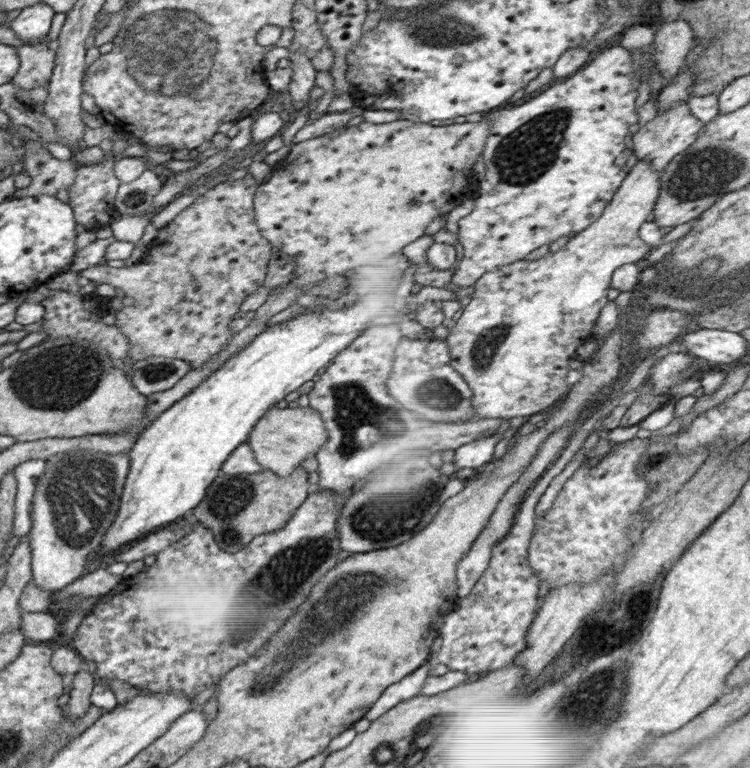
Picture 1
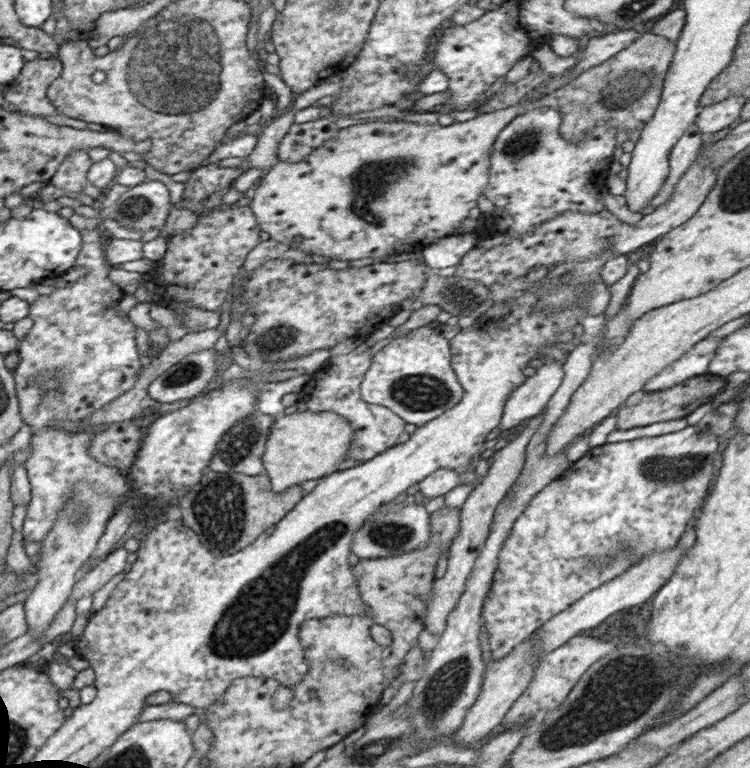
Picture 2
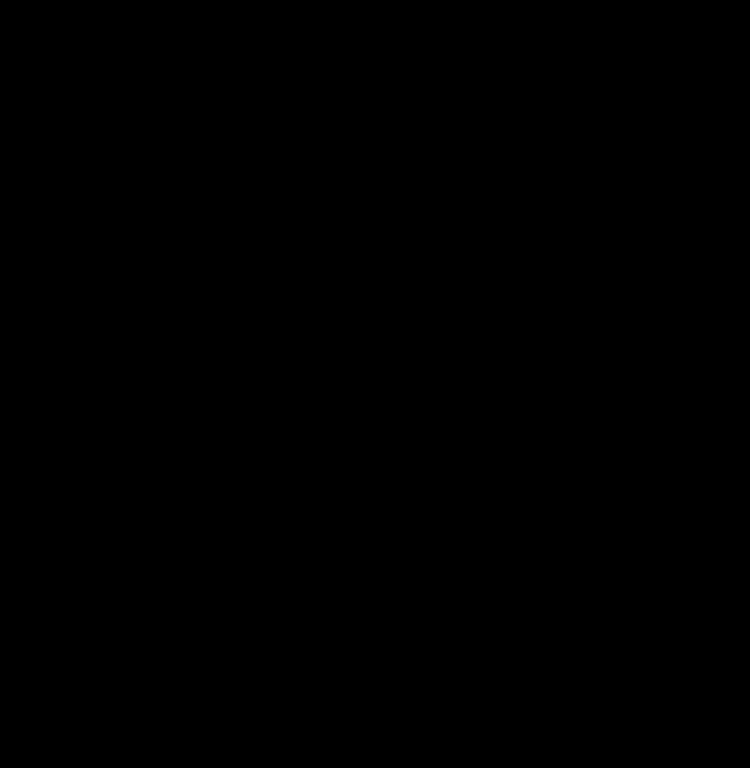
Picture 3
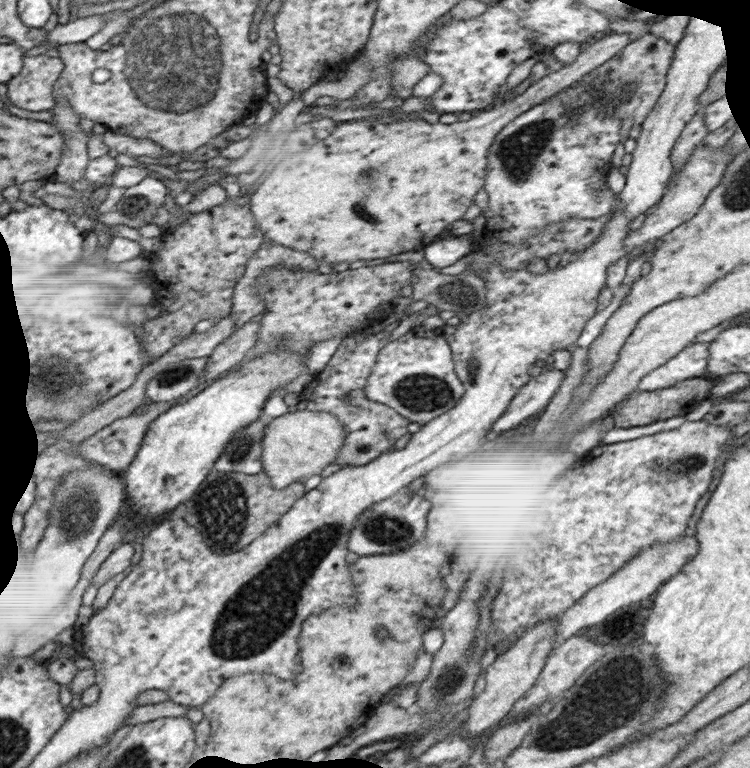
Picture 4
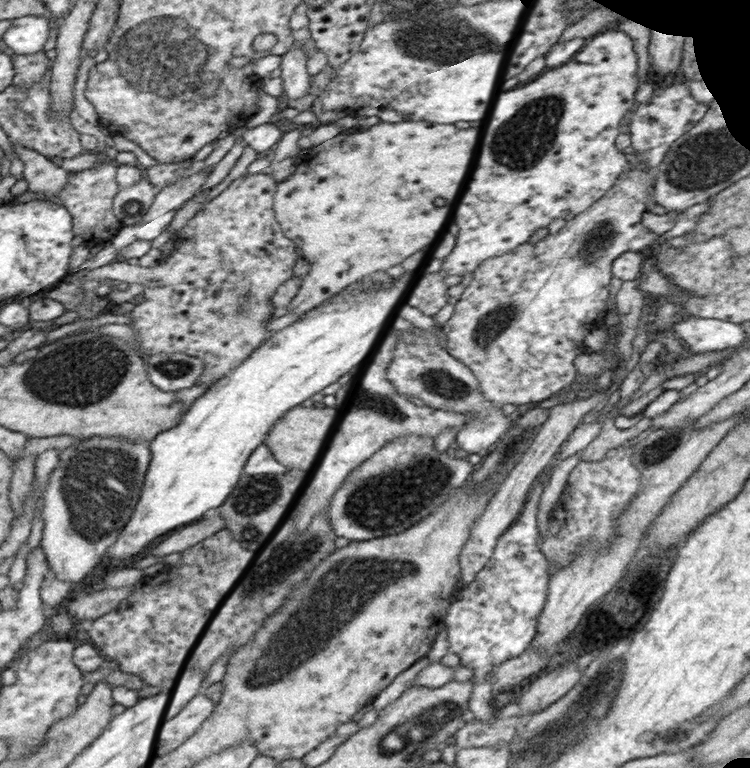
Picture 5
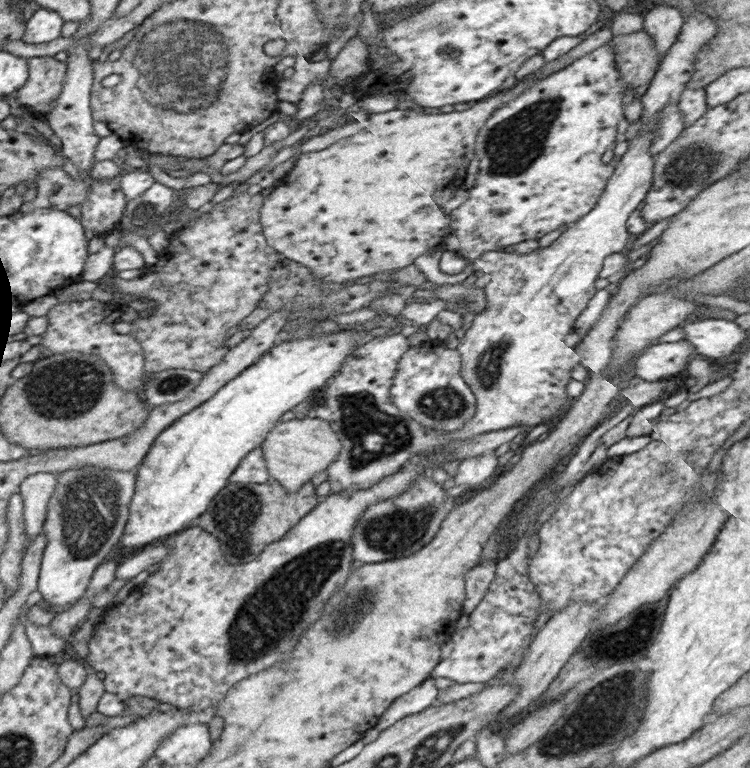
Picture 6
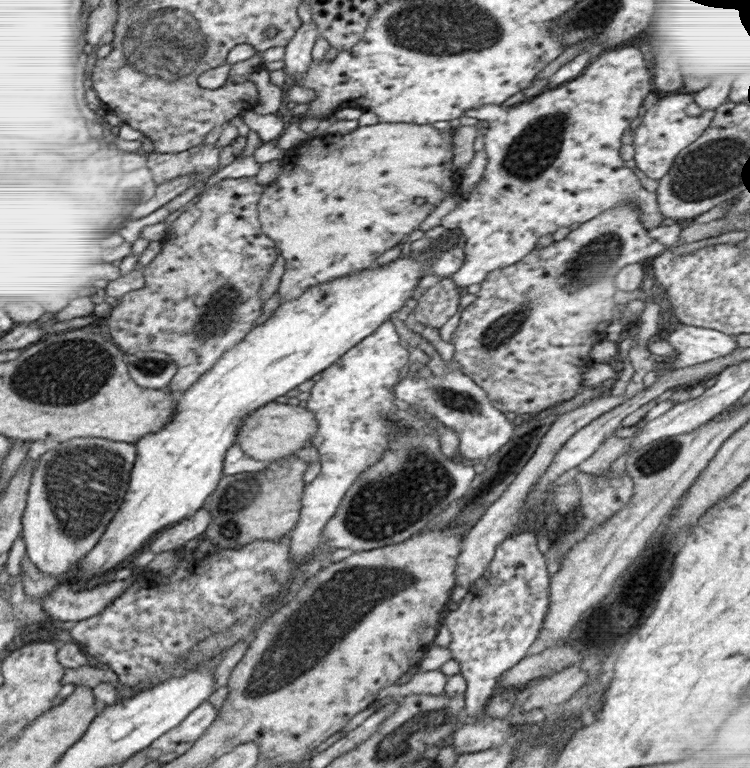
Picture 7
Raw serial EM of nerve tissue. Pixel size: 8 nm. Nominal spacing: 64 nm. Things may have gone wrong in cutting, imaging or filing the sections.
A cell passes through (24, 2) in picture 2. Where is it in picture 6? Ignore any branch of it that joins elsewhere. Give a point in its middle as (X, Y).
(46, 26)

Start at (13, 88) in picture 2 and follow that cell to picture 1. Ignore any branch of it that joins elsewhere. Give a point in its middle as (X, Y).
(39, 63)

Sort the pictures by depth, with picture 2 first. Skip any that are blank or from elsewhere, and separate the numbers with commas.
2, 4, 6, 1, 5, 7

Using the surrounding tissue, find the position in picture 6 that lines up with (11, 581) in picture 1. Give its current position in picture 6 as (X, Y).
(20, 591)

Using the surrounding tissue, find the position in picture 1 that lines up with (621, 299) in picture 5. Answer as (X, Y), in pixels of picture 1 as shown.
(621, 310)

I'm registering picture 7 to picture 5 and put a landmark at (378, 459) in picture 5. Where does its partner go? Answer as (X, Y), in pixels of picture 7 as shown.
(381, 472)

